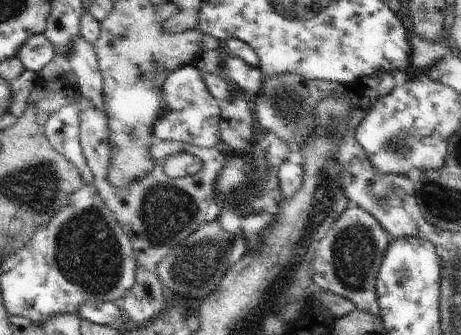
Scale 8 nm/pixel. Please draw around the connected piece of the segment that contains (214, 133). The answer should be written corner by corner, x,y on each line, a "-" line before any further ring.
188,64
170,73
163,84
163,95
167,111
161,121
155,123
153,137
156,142
177,141
193,143
202,148
215,148
222,144
220,137
220,115
224,102
215,99
195,65

